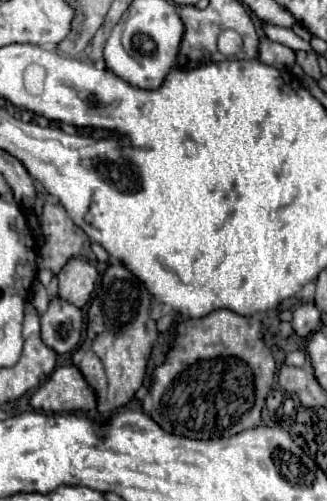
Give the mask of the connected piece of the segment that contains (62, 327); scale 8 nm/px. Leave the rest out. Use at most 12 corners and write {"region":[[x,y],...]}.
{"region":[[56,297],[42,315],[42,341],[76,349],[82,311]]}

